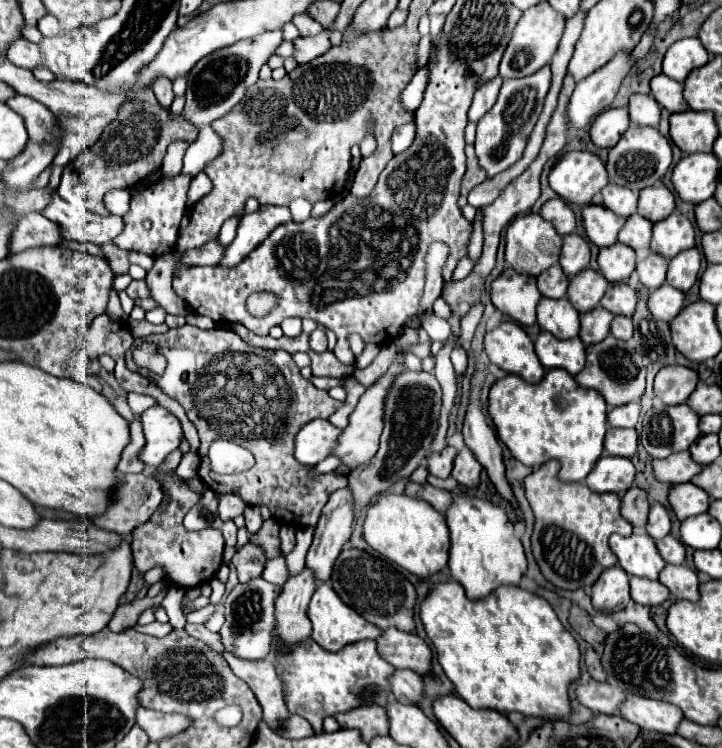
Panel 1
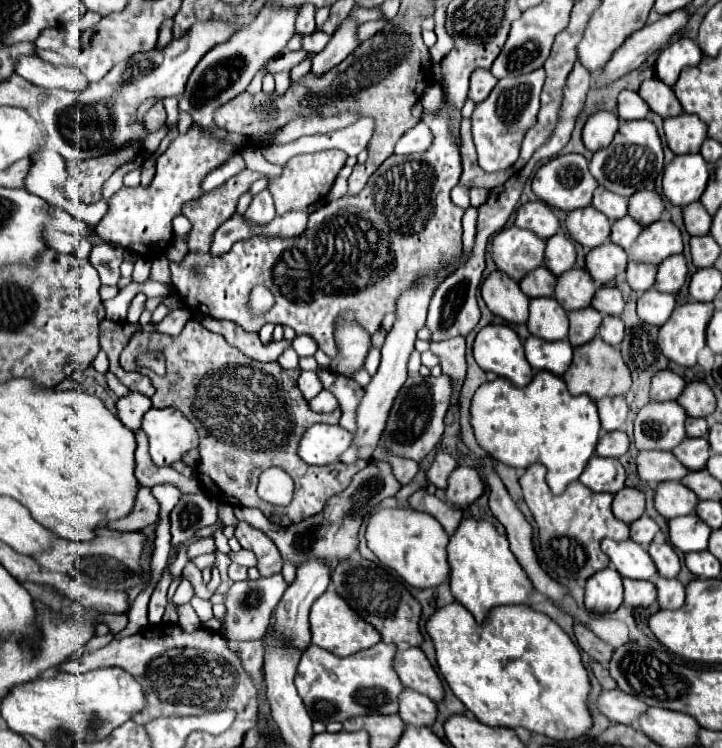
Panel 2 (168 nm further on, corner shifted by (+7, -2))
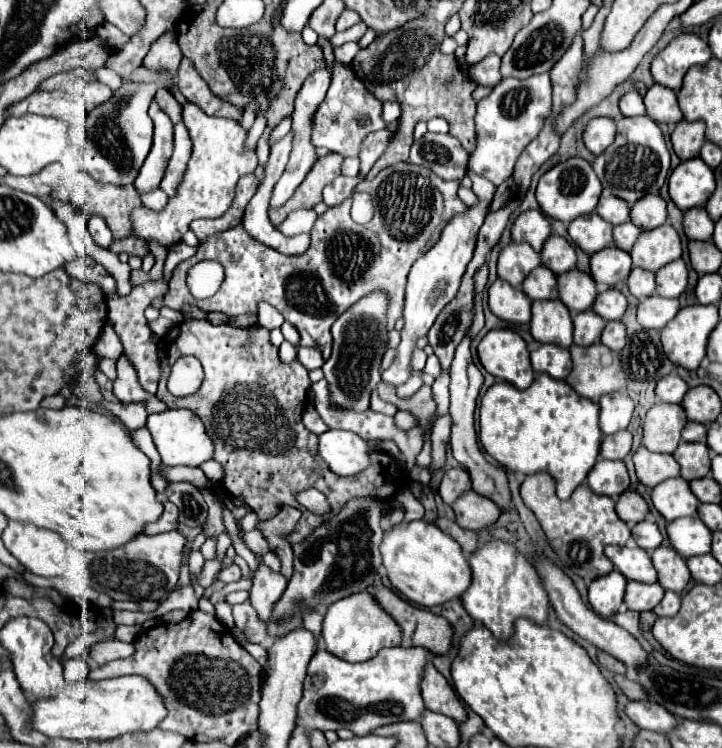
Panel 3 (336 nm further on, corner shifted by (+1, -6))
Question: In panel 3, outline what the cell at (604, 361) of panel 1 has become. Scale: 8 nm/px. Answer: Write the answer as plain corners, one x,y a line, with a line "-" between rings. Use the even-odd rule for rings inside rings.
573,344
569,352
573,358
573,370
567,376
567,384
573,386
579,396
599,402
603,394
627,388
627,376
623,374
623,364
617,352
607,350
603,344

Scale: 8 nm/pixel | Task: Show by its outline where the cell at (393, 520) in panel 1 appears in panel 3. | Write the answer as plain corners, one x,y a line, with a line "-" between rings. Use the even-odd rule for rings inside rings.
425,520
391,526
381,540
381,556
391,584
411,602
425,608
459,598
471,584
471,570
461,546
449,534

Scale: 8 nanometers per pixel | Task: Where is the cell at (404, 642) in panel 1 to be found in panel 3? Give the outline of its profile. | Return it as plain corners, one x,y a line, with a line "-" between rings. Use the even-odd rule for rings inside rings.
427,662
423,668
421,694
425,700
425,708
429,708
433,712
441,712
441,714
453,718
455,722
463,722
467,718
463,702
453,692
449,682
435,670
435,666
431,662

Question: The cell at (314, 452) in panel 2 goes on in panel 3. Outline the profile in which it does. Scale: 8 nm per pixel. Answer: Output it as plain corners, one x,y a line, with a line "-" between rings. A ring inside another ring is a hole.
327,430
319,436
317,454
339,476
359,474
369,466
367,442
347,430

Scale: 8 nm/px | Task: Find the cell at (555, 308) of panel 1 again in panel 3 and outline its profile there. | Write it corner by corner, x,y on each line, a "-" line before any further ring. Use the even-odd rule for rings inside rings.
559,300
533,302
531,334
537,342
569,348
573,344
573,322
567,306

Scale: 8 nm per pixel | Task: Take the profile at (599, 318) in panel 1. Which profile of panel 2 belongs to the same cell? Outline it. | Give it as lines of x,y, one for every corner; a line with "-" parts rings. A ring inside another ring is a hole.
591,306
589,308
583,308
583,310
573,310
569,312
569,342
571,346
581,346
589,340
593,340
597,336
597,326
601,324
603,316
593,310

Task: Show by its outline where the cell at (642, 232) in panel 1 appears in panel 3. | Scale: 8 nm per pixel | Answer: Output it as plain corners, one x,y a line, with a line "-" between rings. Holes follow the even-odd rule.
625,222
613,228
613,244
625,252
629,252
637,240
641,230
633,222

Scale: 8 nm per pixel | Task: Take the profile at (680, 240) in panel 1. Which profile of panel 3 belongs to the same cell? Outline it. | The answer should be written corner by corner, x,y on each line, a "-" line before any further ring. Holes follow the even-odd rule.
663,224
655,230
645,230
639,234
631,250
631,258
633,266
657,272
665,264
679,260
681,252
683,246
677,230
671,224

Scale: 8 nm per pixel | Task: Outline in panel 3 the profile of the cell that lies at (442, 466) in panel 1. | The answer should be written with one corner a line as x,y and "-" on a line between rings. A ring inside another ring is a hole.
451,468
443,474
441,484
439,484
439,494
445,504
453,504
457,496
463,494
463,490
469,490
471,486
471,476
467,474
465,468

